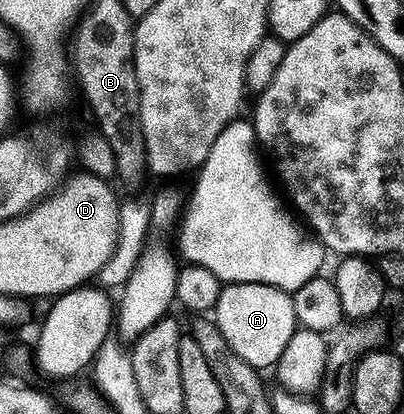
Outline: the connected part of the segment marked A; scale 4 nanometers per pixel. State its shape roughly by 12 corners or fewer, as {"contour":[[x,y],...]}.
{"contour":[[221,287],[214,322],[232,351],[273,367],[298,329],[291,295]]}

